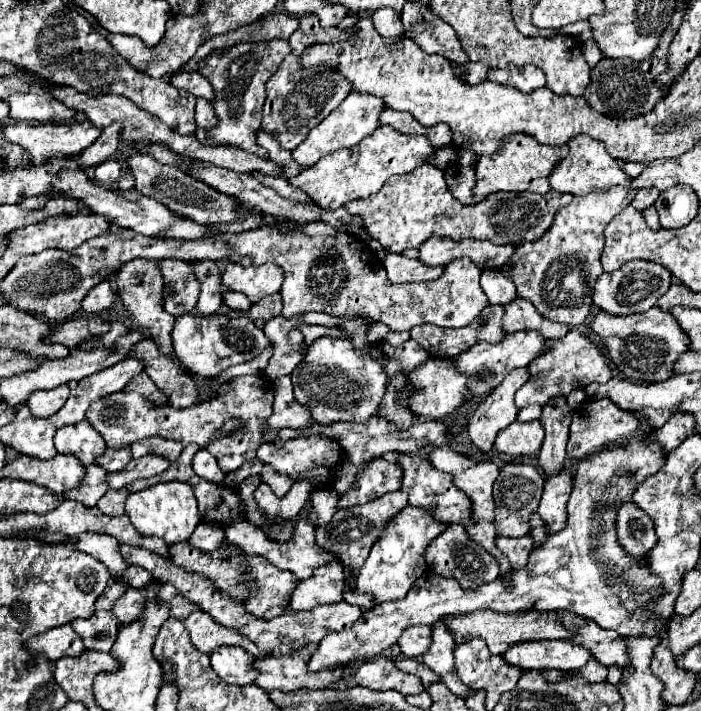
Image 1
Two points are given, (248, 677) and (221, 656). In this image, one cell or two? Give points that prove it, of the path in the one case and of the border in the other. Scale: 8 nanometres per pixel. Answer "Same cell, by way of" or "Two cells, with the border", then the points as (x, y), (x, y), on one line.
Same cell, by way of (235, 669)

